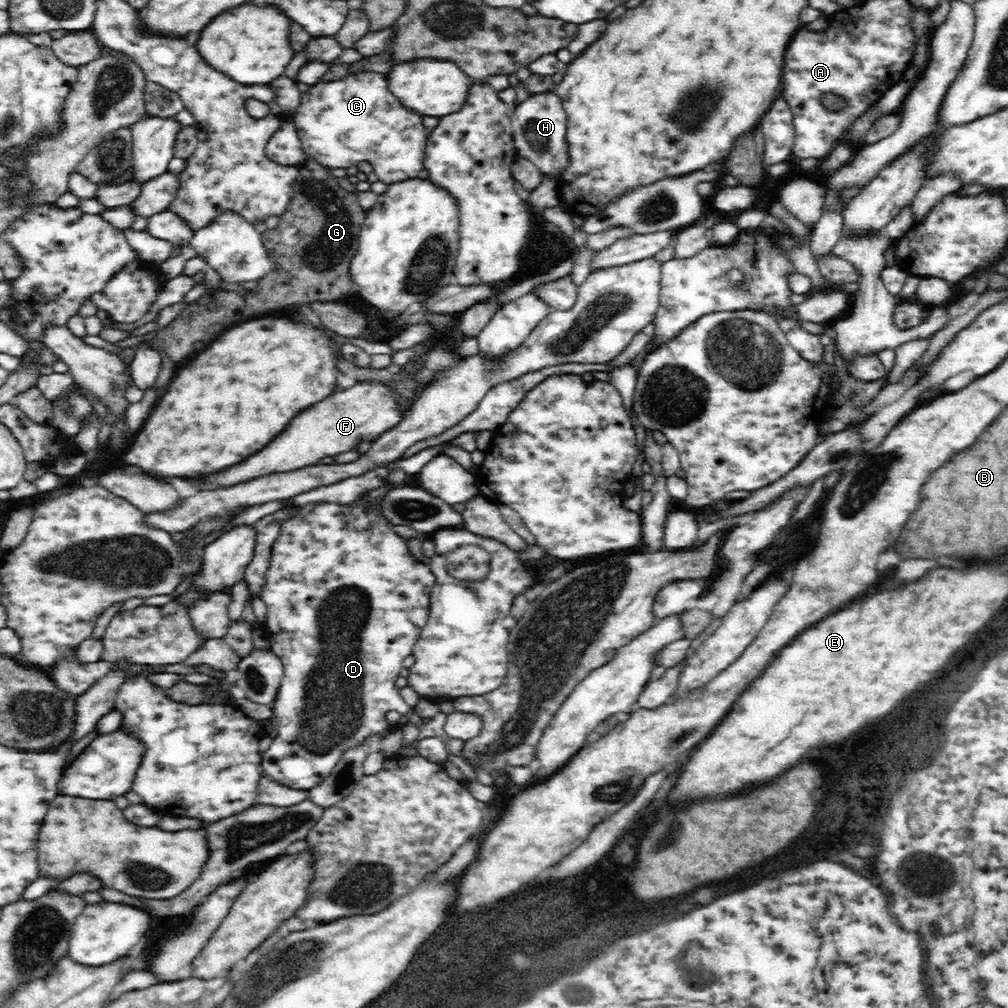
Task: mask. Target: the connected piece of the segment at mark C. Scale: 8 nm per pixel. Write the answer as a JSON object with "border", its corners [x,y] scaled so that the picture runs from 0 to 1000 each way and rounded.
{"border":[[[359,70],[329,81],[309,84],[300,93],[297,106],[287,115],[296,130],[299,147],[316,164],[344,168],[363,160],[369,164],[374,179],[383,184],[415,177],[421,166],[422,148],[427,130],[419,122],[419,114],[403,107],[384,87],[384,74]]]}

